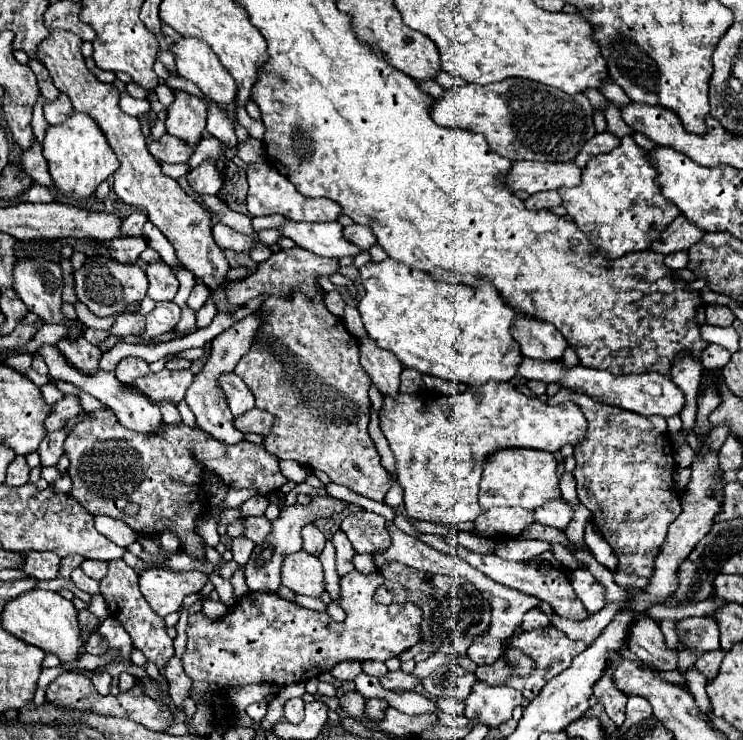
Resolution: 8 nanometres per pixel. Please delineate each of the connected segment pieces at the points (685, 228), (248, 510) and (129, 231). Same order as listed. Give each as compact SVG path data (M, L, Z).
M680 215L676 217L674 223L670 223L664 229L664 233L660 233L658 241L654 241L650 249L662 255L670 255L676 251L688 251L700 237L702 237L702 231L692 221Z
M258 495L258 497L252 497L252 499L248 499L246 503L242 503L240 511L242 511L244 517L250 517L250 515L264 515L266 507L268 507L268 499L266 499L264 495Z
M136 211L136 213L132 213L128 219L124 219L124 223L122 223L122 239L126 239L126 237L140 237L140 231L142 231L142 225L148 221L148 217L144 215L144 213L140 213L140 211Z

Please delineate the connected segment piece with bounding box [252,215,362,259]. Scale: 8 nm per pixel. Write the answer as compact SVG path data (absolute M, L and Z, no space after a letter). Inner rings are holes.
M270 215L270 217L252 217L252 227L256 231L264 229L276 229L284 237L290 237L298 247L312 251L320 257L346 257L346 255L358 255L362 249L356 245L350 245L342 237L342 225L340 223L298 223L298 221L286 221L284 217Z

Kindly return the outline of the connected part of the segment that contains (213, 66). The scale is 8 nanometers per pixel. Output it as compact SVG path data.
M184 37L172 45L172 51L176 55L176 69L184 79L196 83L204 95L220 105L234 103L236 81L226 73L226 67L222 67L206 43Z

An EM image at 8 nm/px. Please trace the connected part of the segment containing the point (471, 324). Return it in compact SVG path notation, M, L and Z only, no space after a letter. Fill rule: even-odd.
M384 259L380 263L370 261L358 271L364 287L364 297L358 303L358 311L362 315L368 337L374 339L380 349L394 353L404 367L448 381L460 381L470 387L484 385L490 379L510 381L516 375L522 355L510 331L514 311L504 303L490 281L482 281L478 287L448 283L442 279L434 279L434 275L426 271L402 265L394 259Z

